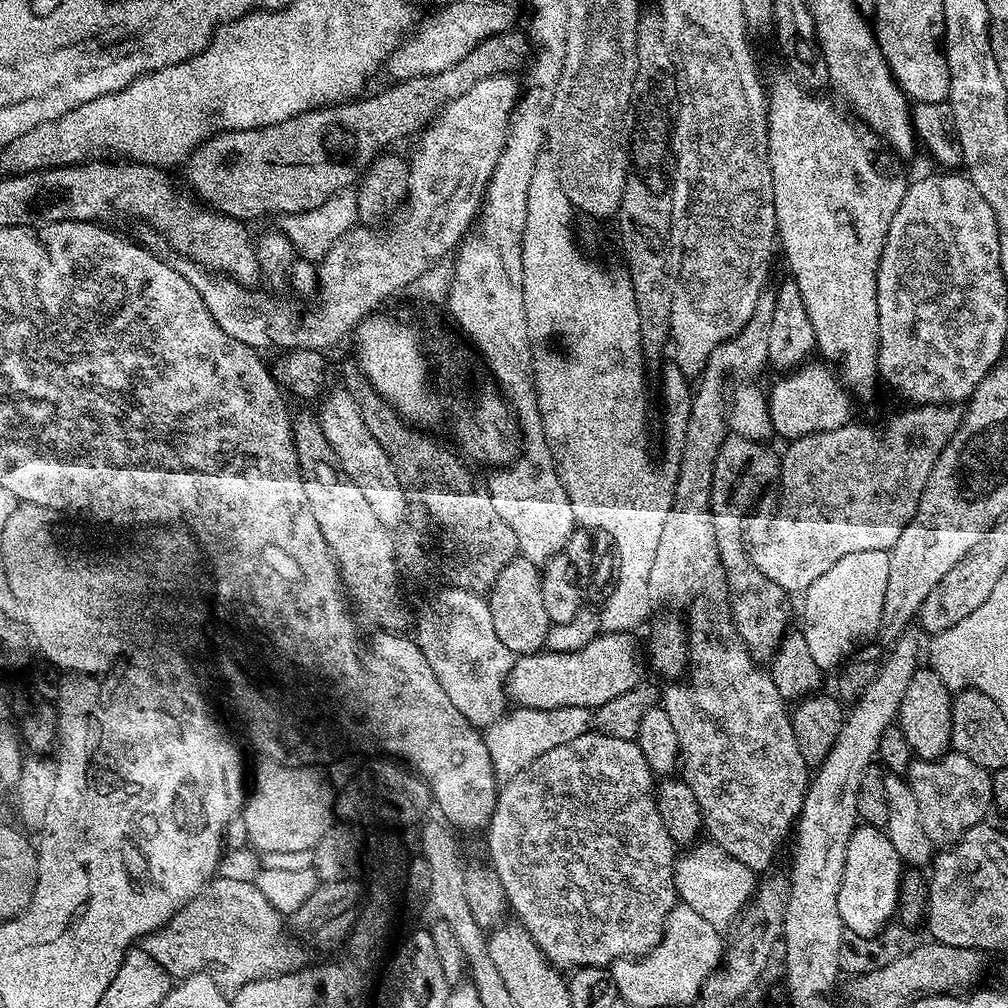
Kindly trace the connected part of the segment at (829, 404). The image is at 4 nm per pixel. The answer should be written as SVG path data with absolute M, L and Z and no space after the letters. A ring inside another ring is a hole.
M805 363L803 366L779 377L780 381L767 393L768 409L772 419L773 433L778 437L785 436L791 442L809 436L815 432L838 430L853 423L853 397L844 387L839 375L832 372L827 363ZM828 367L828 368L827 368Z

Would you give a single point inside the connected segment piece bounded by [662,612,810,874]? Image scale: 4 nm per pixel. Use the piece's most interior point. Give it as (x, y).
(737, 745)

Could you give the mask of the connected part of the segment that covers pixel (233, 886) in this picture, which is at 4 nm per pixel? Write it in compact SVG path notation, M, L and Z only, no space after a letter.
M217 875L162 927L143 937L142 947L169 976L183 978L189 973L205 972L225 994L235 994L242 986L260 980L263 976L281 976L287 972L296 972L308 964L310 953L294 937L287 936L280 929L280 921L281 914L268 904L262 892L252 882L230 881L229 878Z

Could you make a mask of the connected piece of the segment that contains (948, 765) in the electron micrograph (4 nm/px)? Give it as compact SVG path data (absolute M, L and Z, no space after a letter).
M949 751L938 760L913 759L907 779L918 800L918 814L922 814L922 830L936 846L951 846L966 830L975 824L985 823L992 802L992 772L970 762L961 752Z

